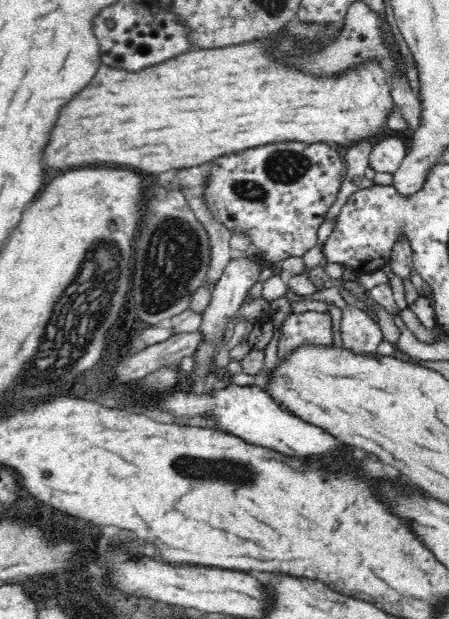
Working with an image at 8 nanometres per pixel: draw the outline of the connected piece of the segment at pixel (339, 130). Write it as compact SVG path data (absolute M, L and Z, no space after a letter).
M258 40L256 44L230 48L196 48L140 72L114 70L102 64L92 84L60 110L42 162L52 168L104 162L160 174L170 168L198 166L230 152L282 140L328 142L349 148L358 140L375 140L378 134L384 134L386 115L394 105L389 78L378 63L360 65L337 77L310 76L298 72L288 61L272 56L264 46Z

